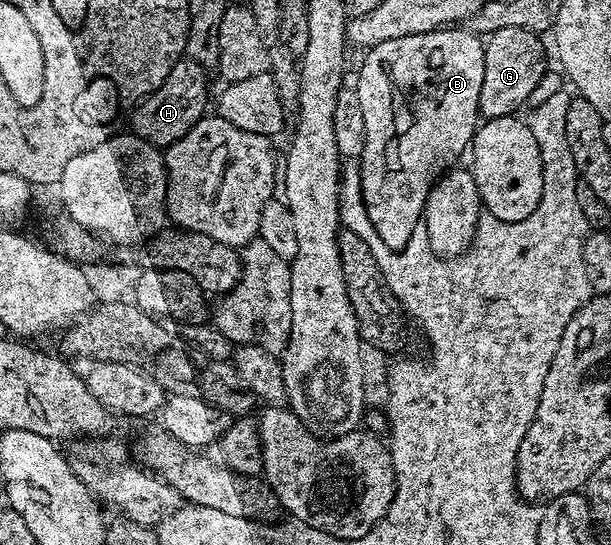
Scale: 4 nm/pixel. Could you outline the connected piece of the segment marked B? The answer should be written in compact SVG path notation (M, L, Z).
M448 27L434 29L428 33L417 35L401 35L399 39L385 39L385 43L377 43L372 49L366 50L363 66L359 69L359 85L357 92L361 103L361 115L365 115L365 147L363 156L358 158L361 171L361 191L365 199L365 207L381 243L390 249L404 249L413 235L413 231L420 228L423 219L423 208L427 202L429 191L435 182L456 164L455 161L462 153L468 152L474 142L475 130L481 124L478 99L481 96L482 80L485 79L485 59L483 58L484 38L480 34L472 33L467 27Z

